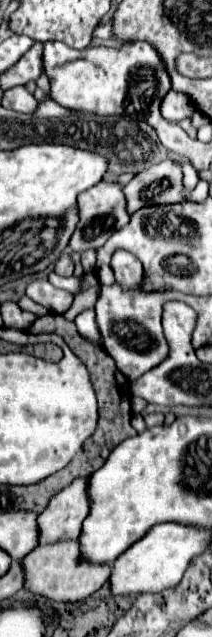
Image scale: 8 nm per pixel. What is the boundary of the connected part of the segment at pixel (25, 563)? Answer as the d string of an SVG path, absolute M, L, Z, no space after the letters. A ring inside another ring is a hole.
M76 540L38 546L30 554L26 554L20 562L24 572L24 588L32 594L44 596L54 602L80 602L94 594L96 590L100 590L100 586L110 578L110 566L86 562L80 556Z

